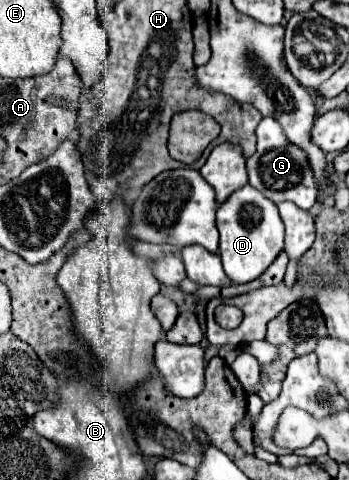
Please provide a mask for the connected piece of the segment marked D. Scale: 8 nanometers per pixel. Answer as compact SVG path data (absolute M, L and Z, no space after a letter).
M245 184L241 190L235 190L217 208L217 228L221 234L219 256L223 260L225 274L233 284L245 284L259 278L283 250L285 228L277 206L249 184Z

